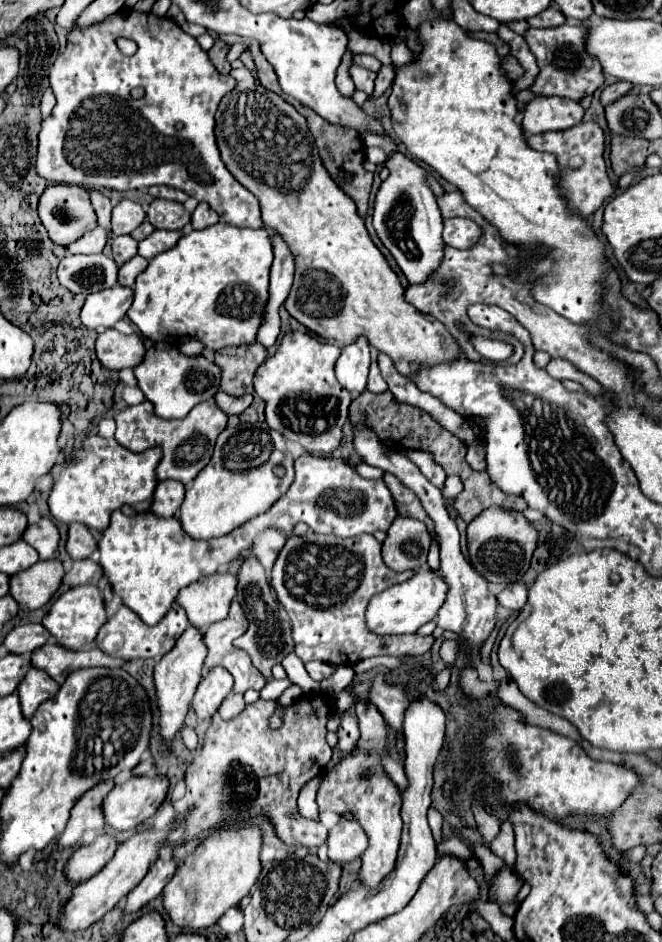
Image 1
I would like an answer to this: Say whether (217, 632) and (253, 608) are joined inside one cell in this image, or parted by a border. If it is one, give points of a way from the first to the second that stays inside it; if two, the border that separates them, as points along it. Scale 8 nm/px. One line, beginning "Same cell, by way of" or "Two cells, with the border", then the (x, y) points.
Two cells, with the border (235, 600), (238, 600), (238, 603), (242, 606), (249, 627), (244, 635), (235, 640), (234, 644), (237, 648), (242, 648), (246, 651), (250, 658)

